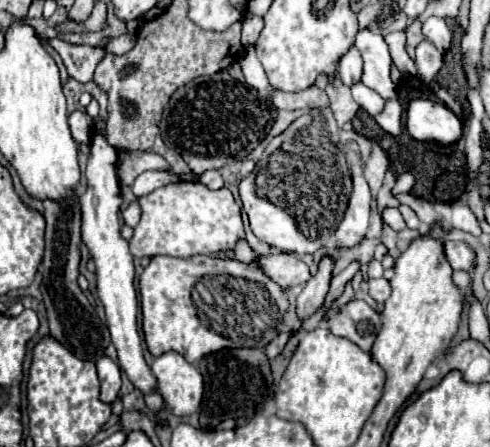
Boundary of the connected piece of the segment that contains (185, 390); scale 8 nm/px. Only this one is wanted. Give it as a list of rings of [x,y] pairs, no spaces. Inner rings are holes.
[[[166,352],[152,364],[158,392],[174,416],[190,416],[202,402],[204,382],[198,368],[188,364],[178,352]]]

